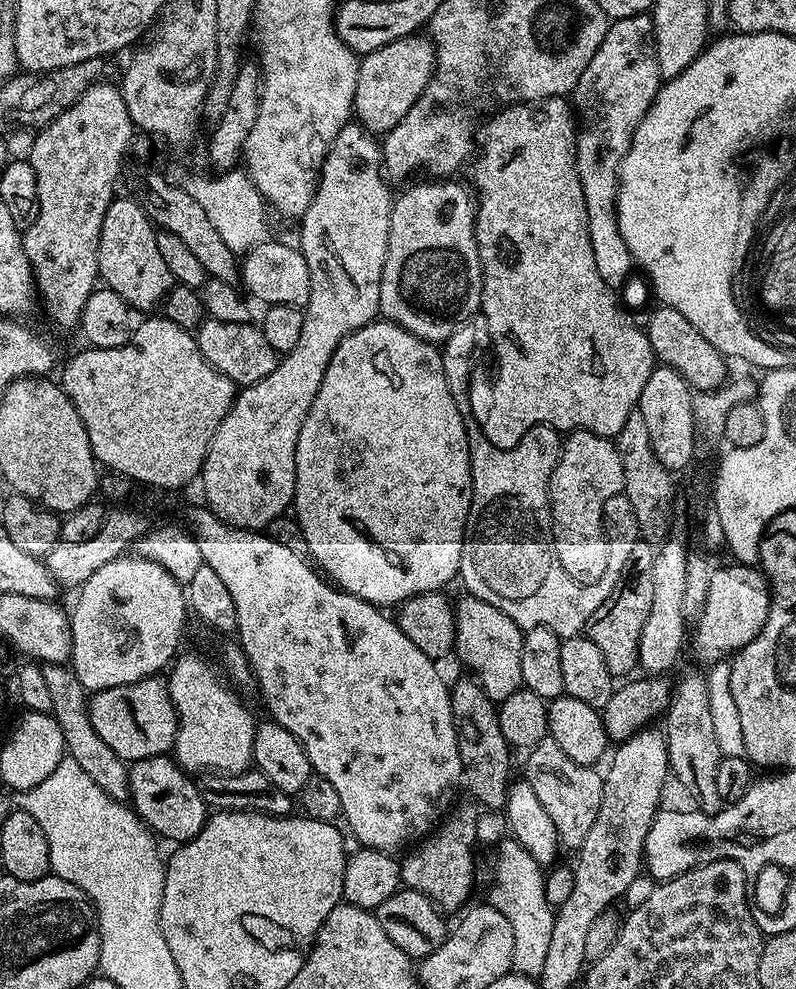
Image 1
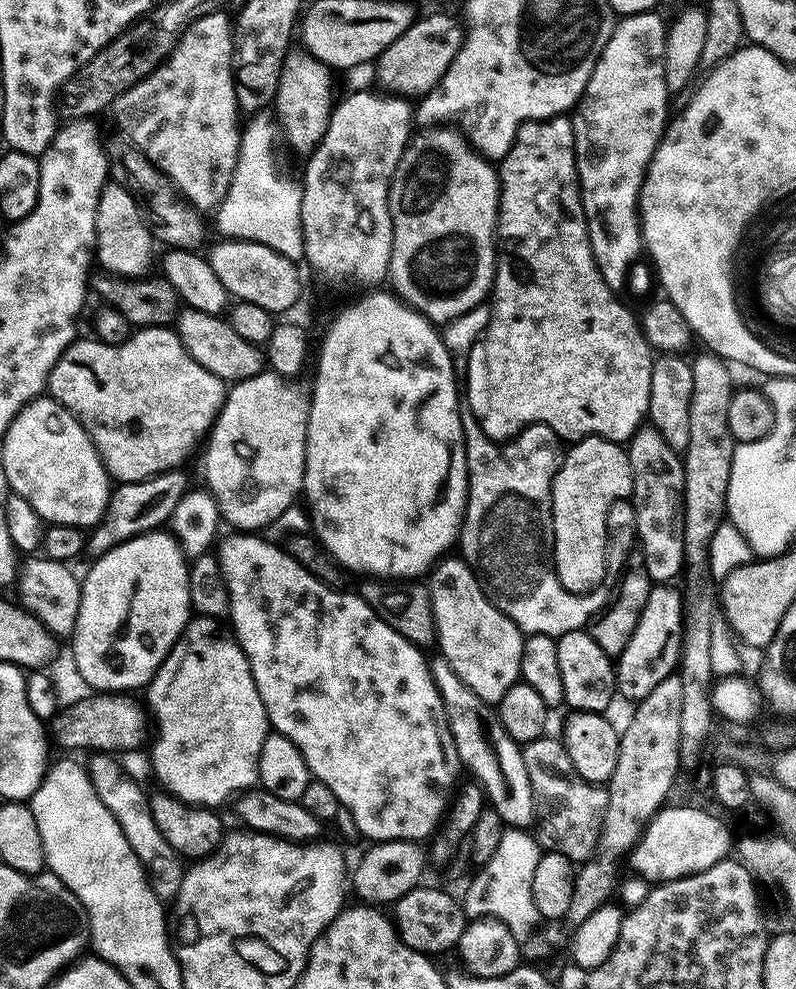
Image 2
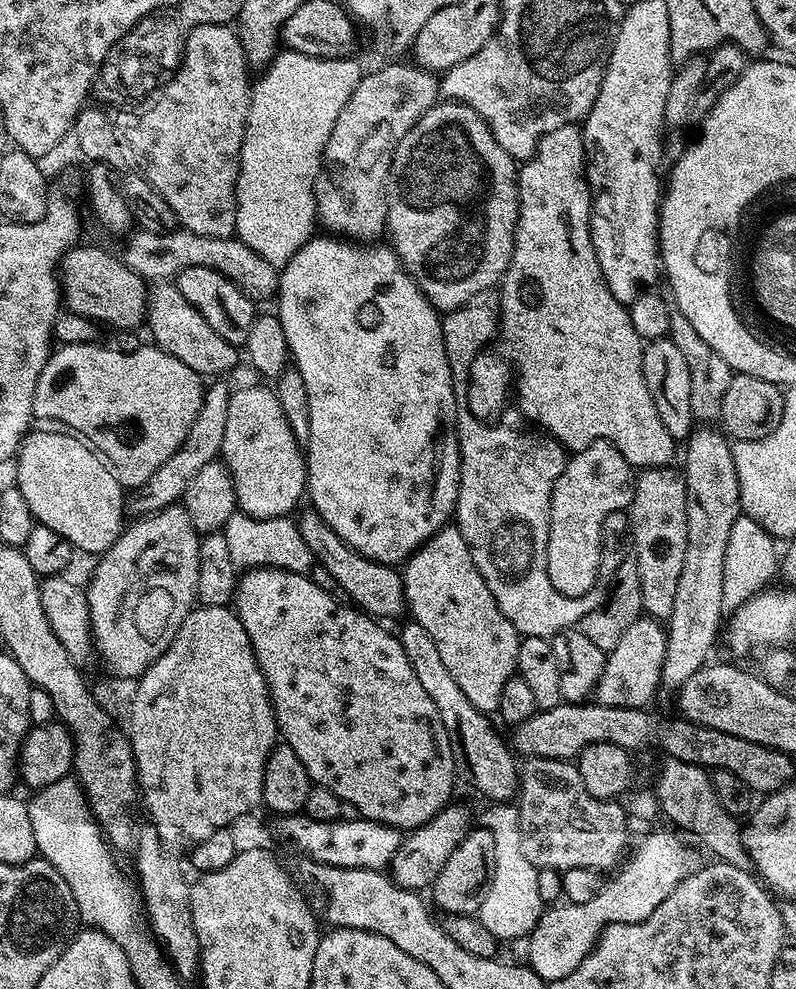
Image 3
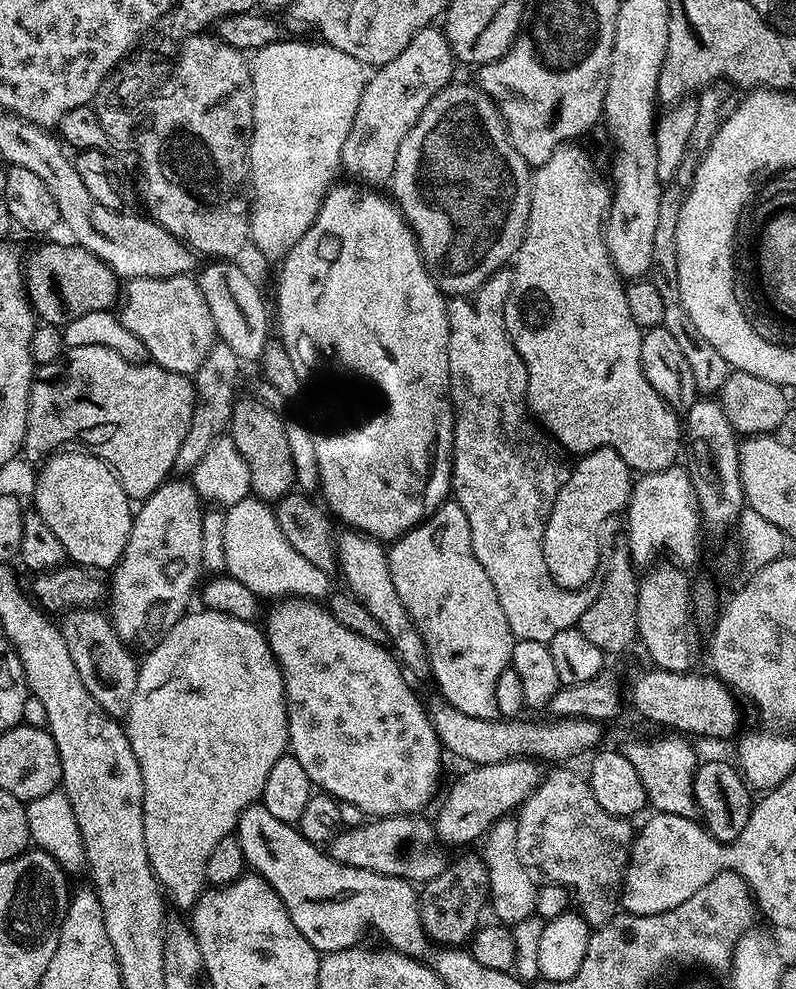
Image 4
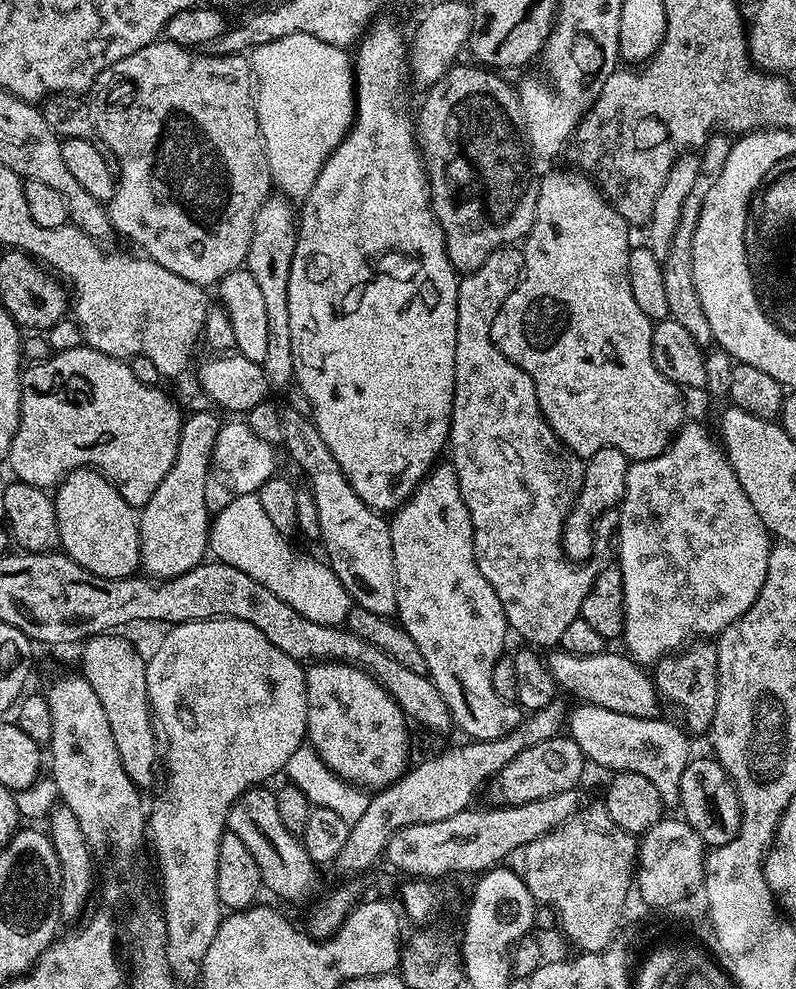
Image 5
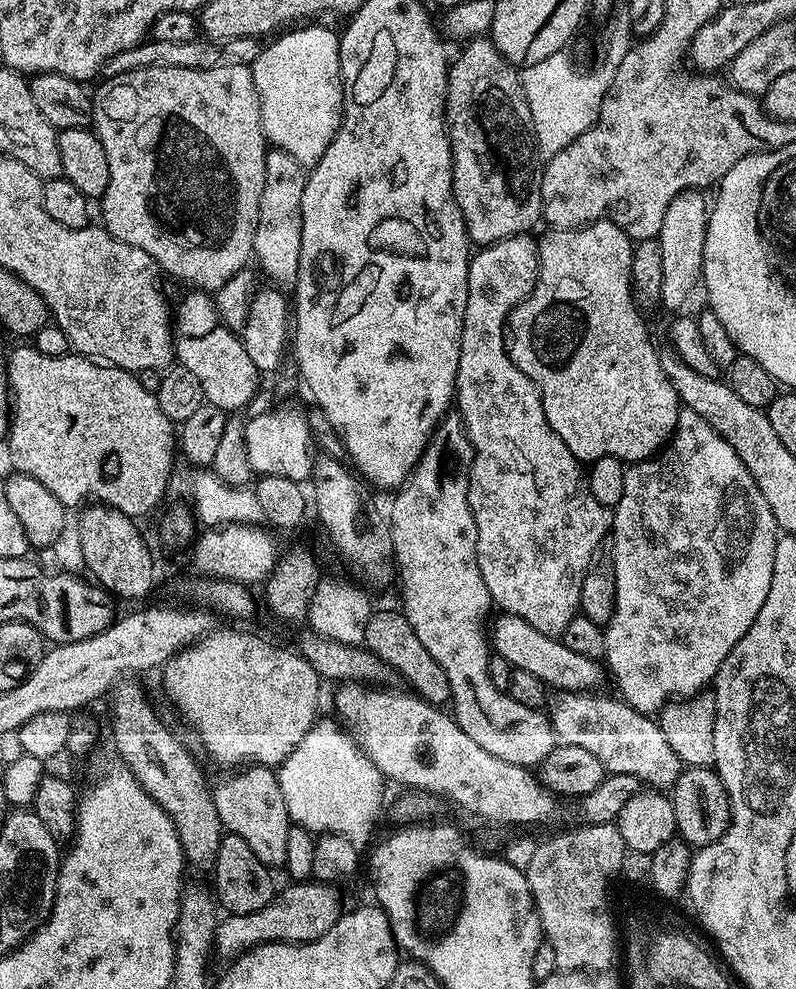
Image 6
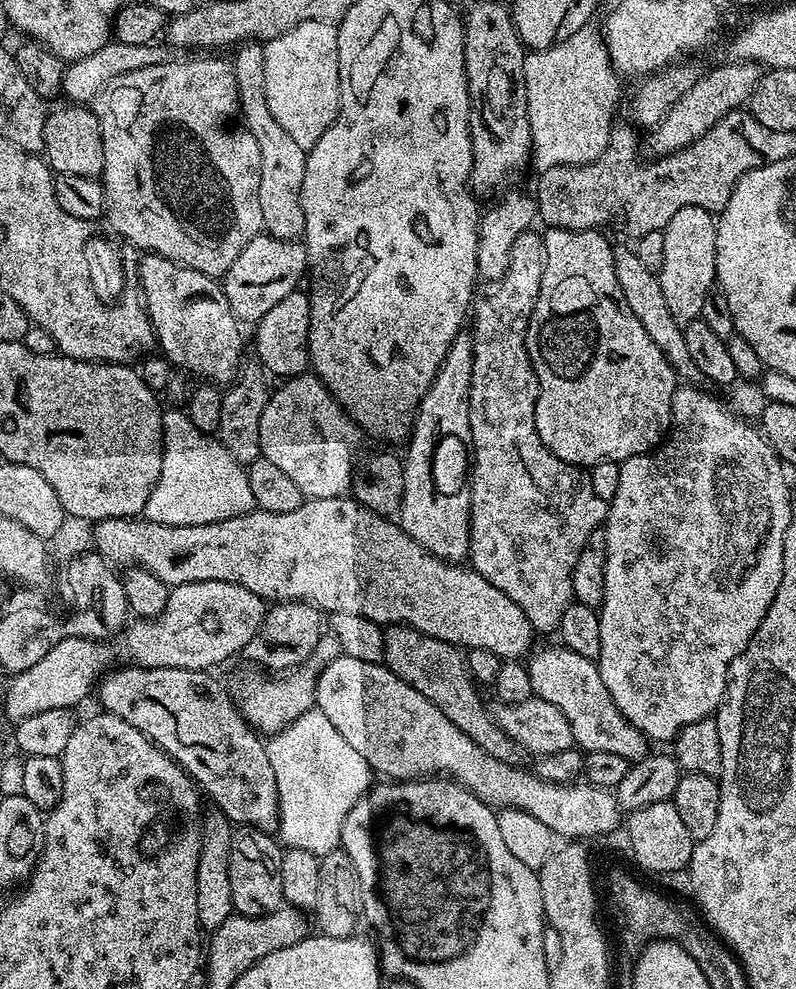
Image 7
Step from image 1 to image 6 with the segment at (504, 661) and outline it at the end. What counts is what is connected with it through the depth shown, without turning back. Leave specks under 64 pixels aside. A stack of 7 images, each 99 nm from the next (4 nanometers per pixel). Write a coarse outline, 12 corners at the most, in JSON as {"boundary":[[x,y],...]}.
{"boundary":[[440,421],[392,500],[404,617],[502,762],[557,747],[490,682],[472,444]]}

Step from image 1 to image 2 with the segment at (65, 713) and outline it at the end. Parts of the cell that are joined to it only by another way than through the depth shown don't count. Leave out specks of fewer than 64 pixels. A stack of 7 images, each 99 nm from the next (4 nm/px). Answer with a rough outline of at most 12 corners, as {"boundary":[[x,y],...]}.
{"boundary":[[115,755],[86,760],[90,782],[154,894],[175,901],[186,864],[162,838],[149,793]]}

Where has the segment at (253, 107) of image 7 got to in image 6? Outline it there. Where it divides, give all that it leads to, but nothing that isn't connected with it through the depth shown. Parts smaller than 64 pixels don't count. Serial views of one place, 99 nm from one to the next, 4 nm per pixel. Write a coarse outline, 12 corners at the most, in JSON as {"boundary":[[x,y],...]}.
{"boundary":[[269,147],[252,256],[281,290],[298,274],[305,165]]}

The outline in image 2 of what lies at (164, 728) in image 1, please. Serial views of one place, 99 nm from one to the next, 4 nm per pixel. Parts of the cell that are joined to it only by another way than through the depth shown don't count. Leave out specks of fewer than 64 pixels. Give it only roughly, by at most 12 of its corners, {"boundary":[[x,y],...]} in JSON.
{"boundary":[[128,694],[65,707],[50,732],[64,748],[132,752],[150,716]]}

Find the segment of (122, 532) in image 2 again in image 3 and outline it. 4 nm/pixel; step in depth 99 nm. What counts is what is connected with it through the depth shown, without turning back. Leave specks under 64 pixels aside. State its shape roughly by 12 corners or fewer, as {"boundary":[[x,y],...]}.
{"boundary":[[205,387],[182,446],[127,493],[129,513],[180,504],[186,486],[217,463],[233,393]]}

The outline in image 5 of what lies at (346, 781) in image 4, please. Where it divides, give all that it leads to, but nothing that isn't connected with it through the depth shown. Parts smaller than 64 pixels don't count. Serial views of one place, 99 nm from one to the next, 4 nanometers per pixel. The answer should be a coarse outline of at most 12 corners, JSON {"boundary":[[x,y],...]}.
{"boundary":[[305,671],[306,740],[365,790],[409,770],[410,721],[369,672]]}

